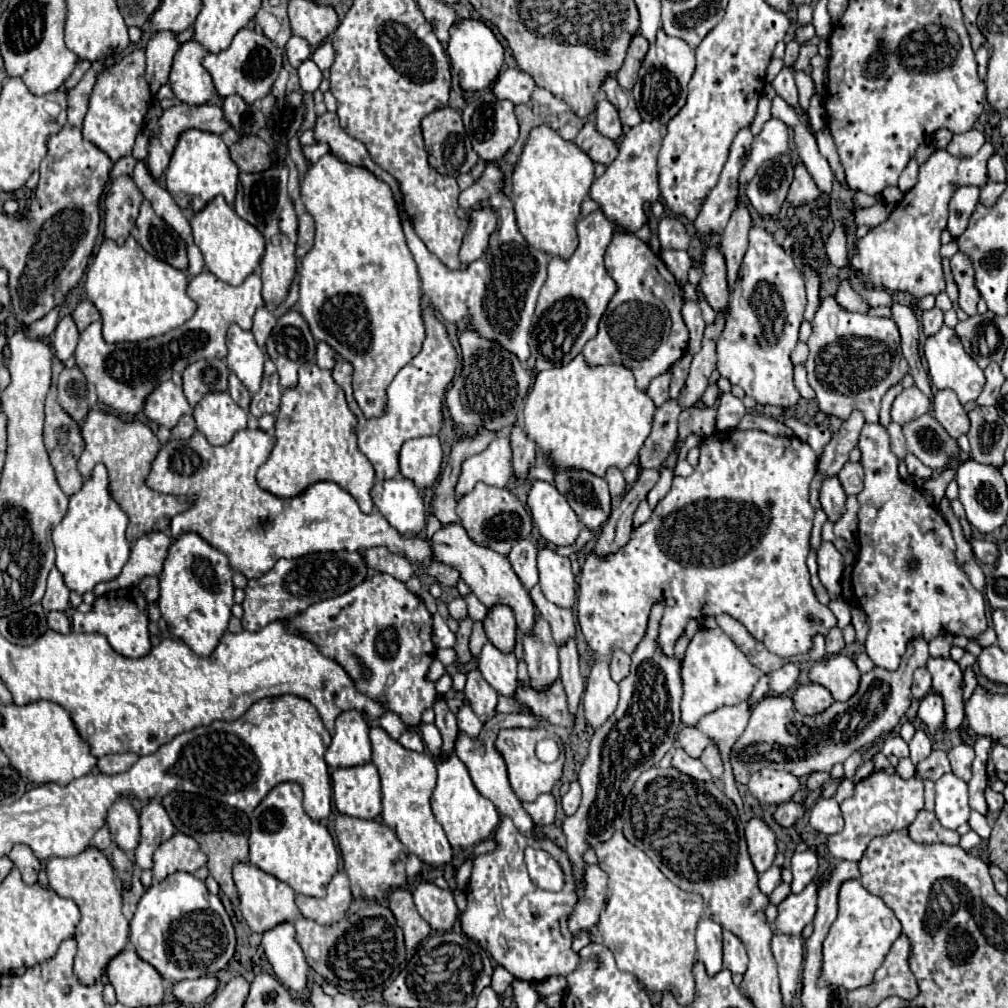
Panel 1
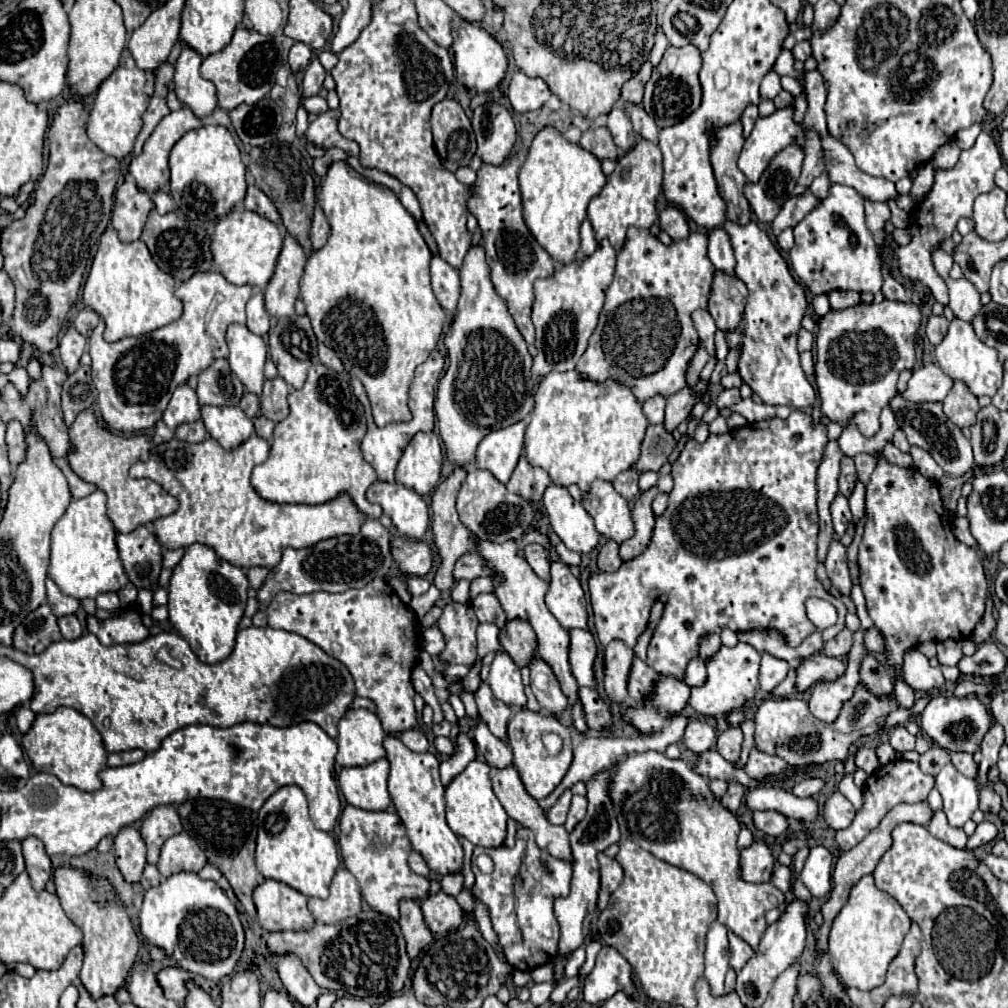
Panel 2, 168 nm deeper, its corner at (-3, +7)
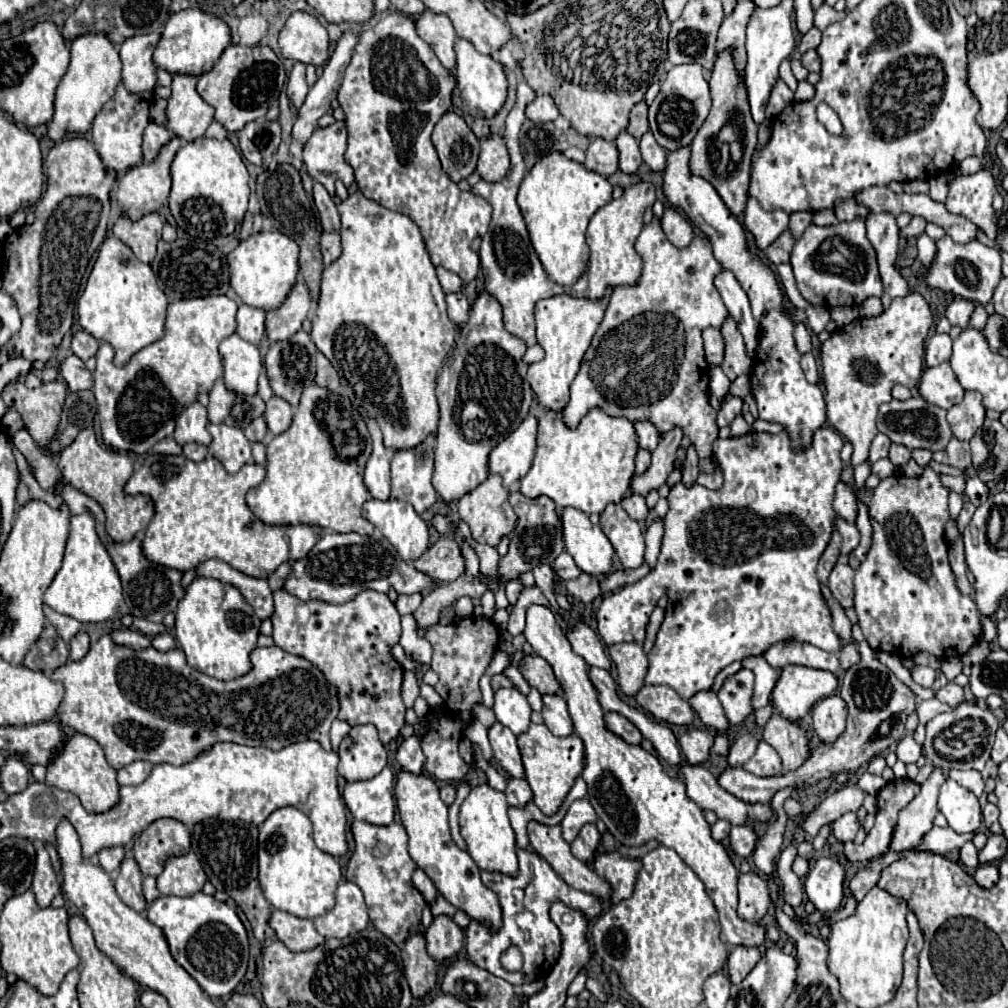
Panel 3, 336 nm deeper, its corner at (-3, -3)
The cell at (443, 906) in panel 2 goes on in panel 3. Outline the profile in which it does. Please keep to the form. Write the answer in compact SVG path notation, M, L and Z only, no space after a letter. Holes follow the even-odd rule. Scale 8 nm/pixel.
M446 915L434 917L432 925L426 929L426 947L434 961L446 961L454 957L464 945L464 931L454 925Z

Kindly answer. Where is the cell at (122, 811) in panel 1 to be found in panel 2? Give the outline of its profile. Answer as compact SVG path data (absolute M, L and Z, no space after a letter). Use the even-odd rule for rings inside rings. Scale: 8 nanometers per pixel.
M126 825L114 837L114 857L126 881L138 881L142 877L142 869L146 865L146 845L136 827Z

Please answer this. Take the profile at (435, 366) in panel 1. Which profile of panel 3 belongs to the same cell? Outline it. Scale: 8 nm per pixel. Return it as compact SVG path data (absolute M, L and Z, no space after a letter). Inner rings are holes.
M374 419L368 421L368 431L372 435L372 455L364 471L364 485L374 499L390 499L390 461L394 451L386 449L382 443L382 433Z

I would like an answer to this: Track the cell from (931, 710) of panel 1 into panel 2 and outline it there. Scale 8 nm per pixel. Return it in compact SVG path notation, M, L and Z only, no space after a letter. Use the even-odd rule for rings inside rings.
M932 697L930 703L926 705L920 725L924 729L924 733L934 739L940 747L948 749L948 751L968 751L974 753L980 745L980 739L984 737L984 733L990 727L990 713L988 709L976 699L976 697L964 697L964 699L956 699L956 697Z

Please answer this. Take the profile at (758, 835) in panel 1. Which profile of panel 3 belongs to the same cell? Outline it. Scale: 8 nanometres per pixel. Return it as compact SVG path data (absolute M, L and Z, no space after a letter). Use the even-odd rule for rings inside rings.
M756 873L738 877L738 899L738 917L750 923L760 923L772 903L766 881Z

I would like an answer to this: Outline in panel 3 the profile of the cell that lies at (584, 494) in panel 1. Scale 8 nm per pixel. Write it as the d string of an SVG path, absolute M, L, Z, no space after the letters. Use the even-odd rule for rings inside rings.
M608 505L602 513L600 527L626 569L636 569L644 563L644 535L640 525L630 519L622 505Z

